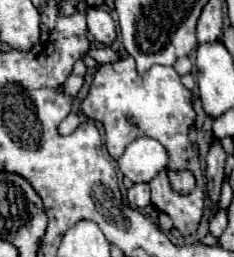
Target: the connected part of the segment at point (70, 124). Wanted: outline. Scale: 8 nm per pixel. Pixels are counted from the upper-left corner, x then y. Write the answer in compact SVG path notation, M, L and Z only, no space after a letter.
M70 112L70 114L60 122L58 132L60 132L60 134L70 134L70 132L74 132L78 126L80 126L80 118L78 118L78 114Z

